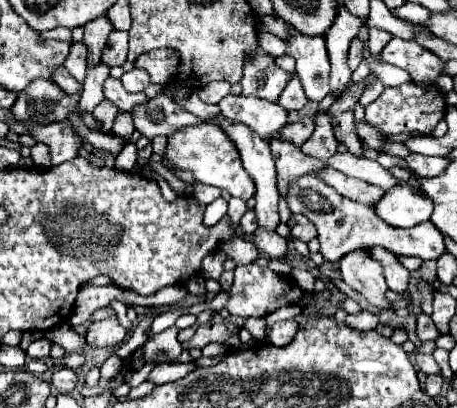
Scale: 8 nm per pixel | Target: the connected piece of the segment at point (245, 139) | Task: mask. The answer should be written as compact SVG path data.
M215 115L215 117L209 117L211 123L219 125L225 135L233 141L233 145L237 147L239 155L241 155L241 163L243 163L243 169L251 175L253 183L255 183L255 213L257 213L257 221L259 221L259 227L263 229L269 229L269 231L275 231L275 227L279 225L279 215L277 215L277 203L279 203L279 191L277 191L277 185L275 185L275 167L273 167L273 155L269 151L269 143L265 143L261 137L257 137L257 133L253 133L247 125L239 123L239 121L229 121L227 117L223 115Z

